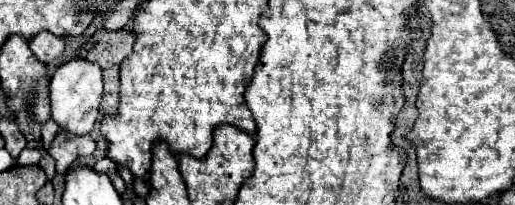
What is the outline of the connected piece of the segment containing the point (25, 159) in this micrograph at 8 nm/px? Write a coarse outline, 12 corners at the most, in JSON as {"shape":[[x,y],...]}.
{"shape":[[24,148],[17,158],[18,165],[38,165],[40,150]]}

